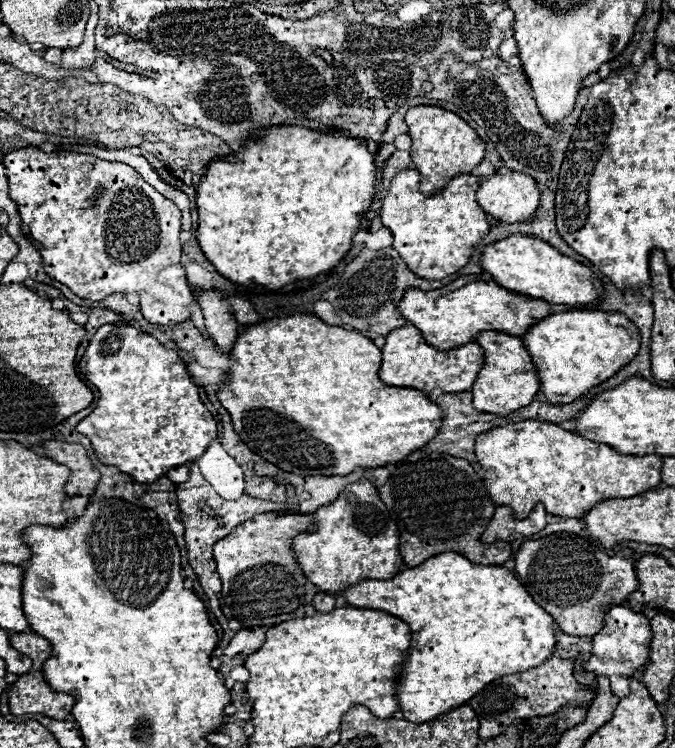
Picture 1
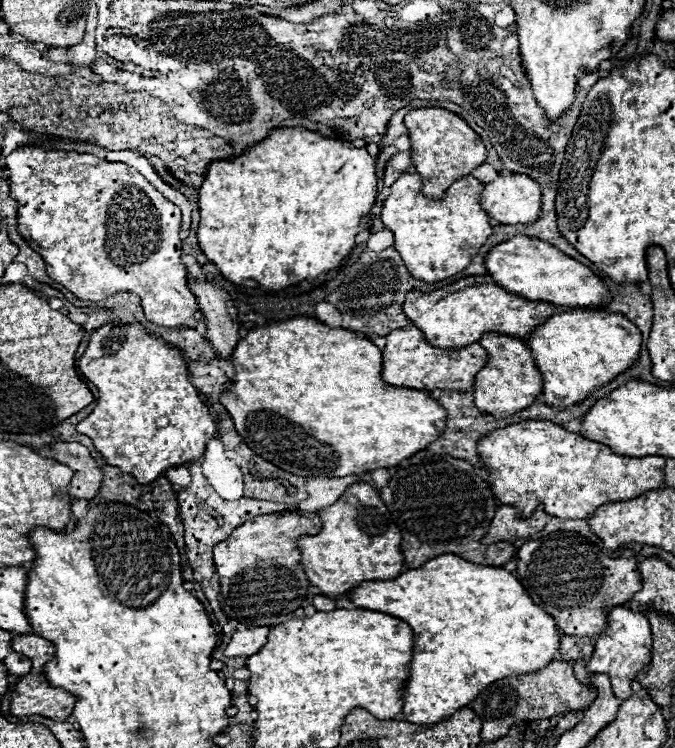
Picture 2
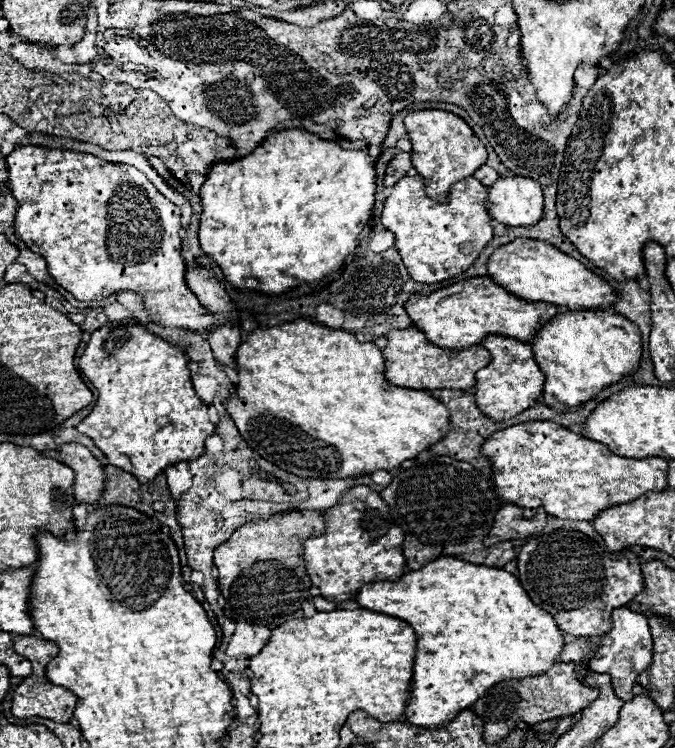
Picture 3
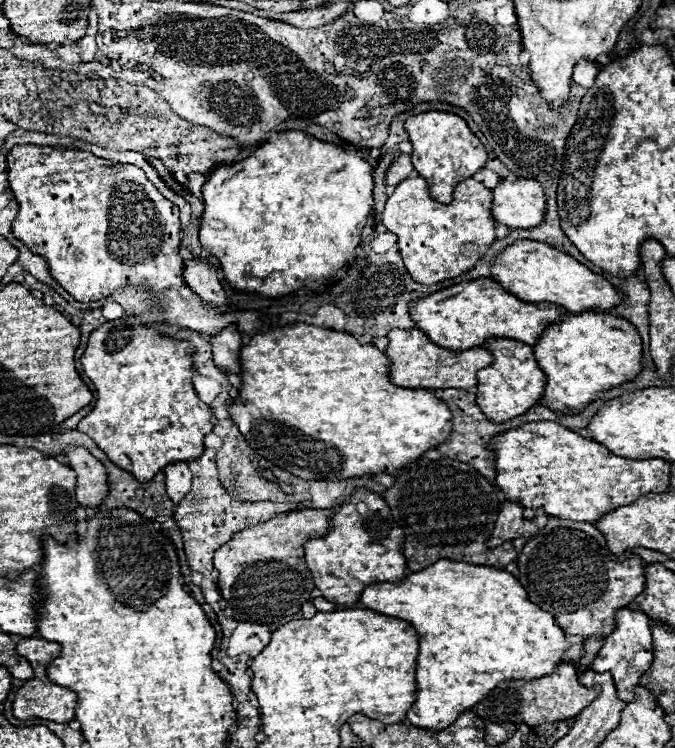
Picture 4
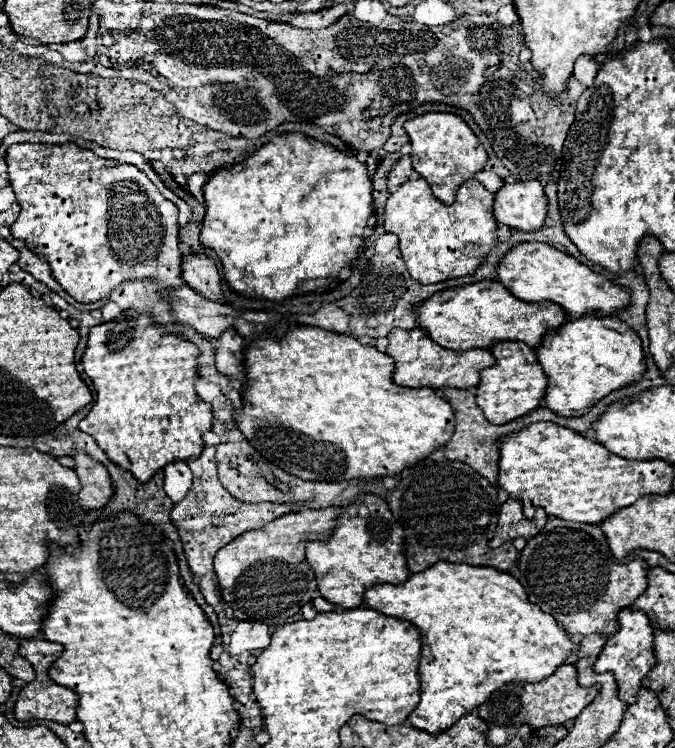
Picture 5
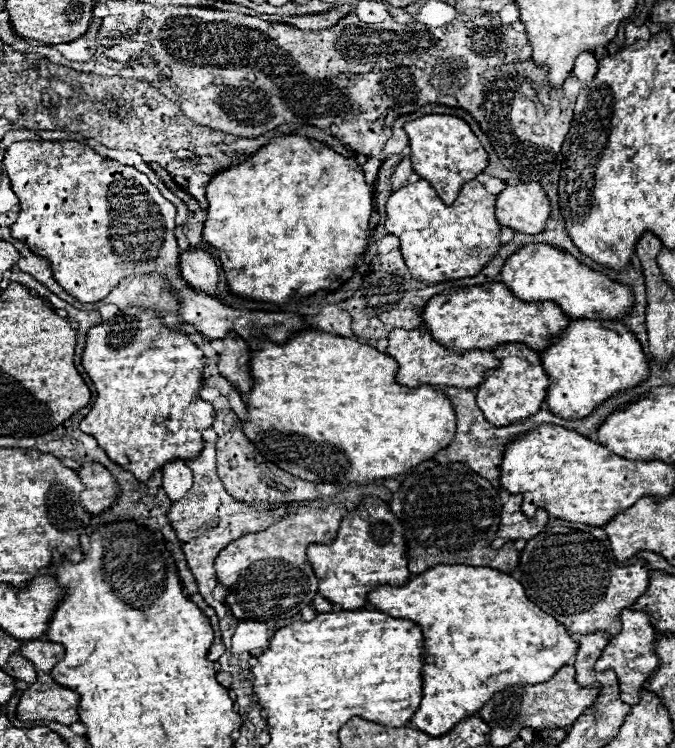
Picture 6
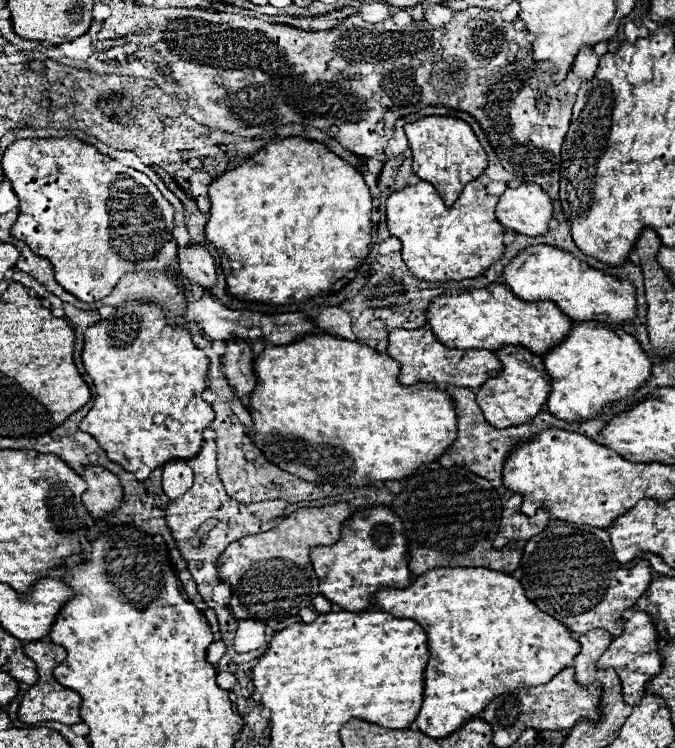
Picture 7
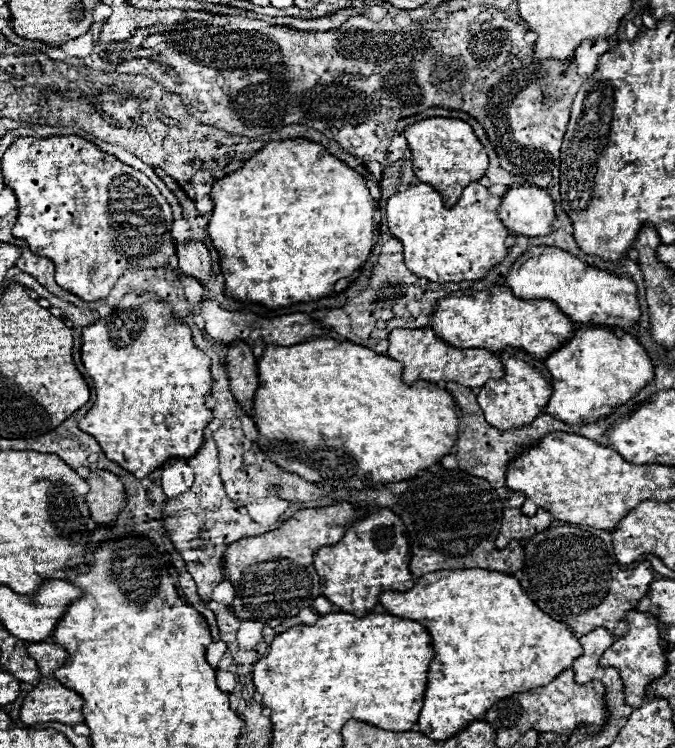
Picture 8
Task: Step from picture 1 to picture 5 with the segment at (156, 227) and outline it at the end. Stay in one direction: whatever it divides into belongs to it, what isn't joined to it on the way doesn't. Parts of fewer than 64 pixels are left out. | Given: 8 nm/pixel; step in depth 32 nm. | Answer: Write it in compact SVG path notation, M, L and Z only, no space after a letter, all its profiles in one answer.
M12 144L8 148L8 154L6 154L6 164L8 164L8 180L10 180L10 186L18 198L18 204L20 204L20 214L16 218L16 222L12 224L12 236L22 240L34 254L42 256L48 264L50 264L50 270L52 270L52 276L54 280L70 294L74 296L78 302L98 302L102 298L106 298L116 286L120 286L122 282L126 280L154 280L158 284L160 290L170 290L168 300L170 300L170 316L174 318L176 324L182 324L182 326L192 326L196 332L200 334L206 334L210 338L216 338L220 336L220 332L224 332L224 328L230 328L230 326L236 326L236 330L240 332L240 336L244 338L254 338L256 332L258 334L282 334L286 328L292 328L296 326L298 322L282 322L282 316L280 314L264 314L264 312L240 312L240 310L234 310L230 306L224 306L224 304L212 304L208 300L204 300L202 296L196 296L196 292L192 292L192 288L188 288L188 284L184 284L182 280L182 254L178 250L178 208L166 200L158 188L148 180L148 176L144 172L140 172L136 166L132 164L118 164L114 160L106 160L106 158L98 158L92 150L84 150L84 148L78 148L76 144Z

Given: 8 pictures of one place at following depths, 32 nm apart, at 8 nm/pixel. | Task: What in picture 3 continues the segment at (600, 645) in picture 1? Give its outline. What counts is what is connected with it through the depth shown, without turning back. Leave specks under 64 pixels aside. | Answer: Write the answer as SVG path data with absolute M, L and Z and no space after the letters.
M624 606L616 608L616 612L612 612L610 618L612 618L612 630L600 636L598 650L588 662L588 670L598 672L598 674L610 674L616 696L622 700L632 700L632 686L638 674L644 672L648 664L652 662L652 636L648 628L648 618Z

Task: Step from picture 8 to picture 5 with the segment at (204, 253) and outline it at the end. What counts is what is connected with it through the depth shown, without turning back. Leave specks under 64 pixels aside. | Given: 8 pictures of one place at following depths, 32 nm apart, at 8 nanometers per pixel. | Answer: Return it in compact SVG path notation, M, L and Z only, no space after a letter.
M190 254L182 258L182 278L188 282L192 290L196 290L206 300L214 300L224 304L224 294L218 288L218 268L216 264L204 254Z

